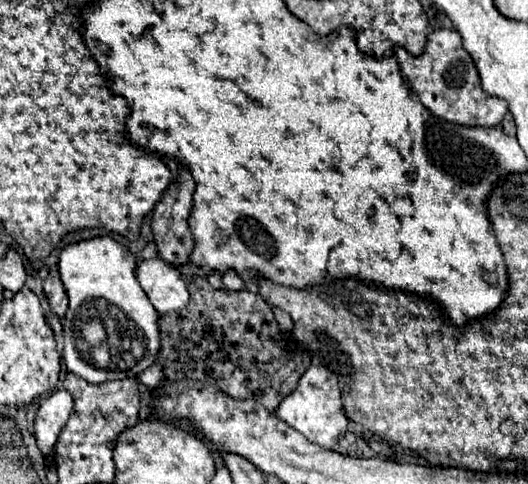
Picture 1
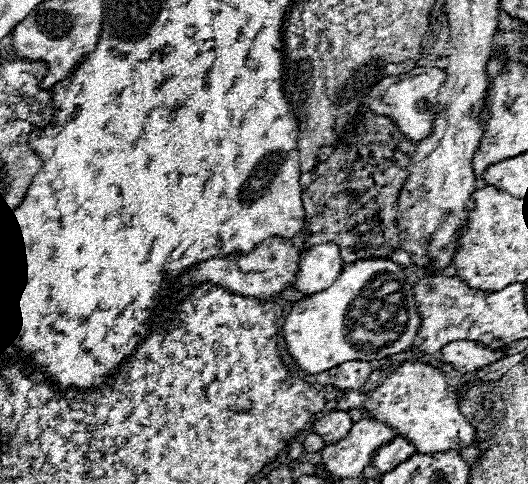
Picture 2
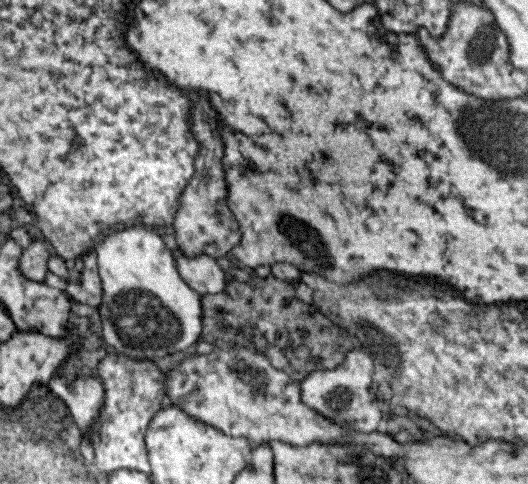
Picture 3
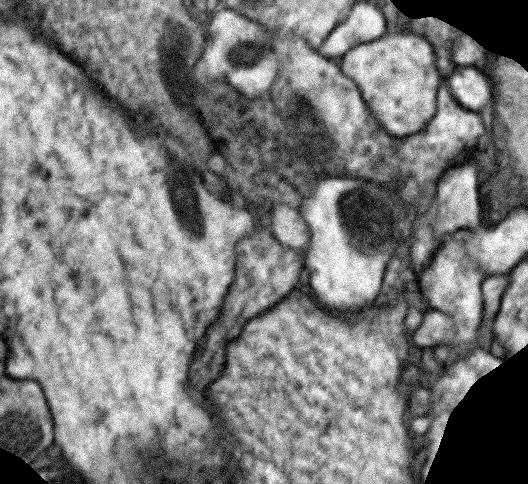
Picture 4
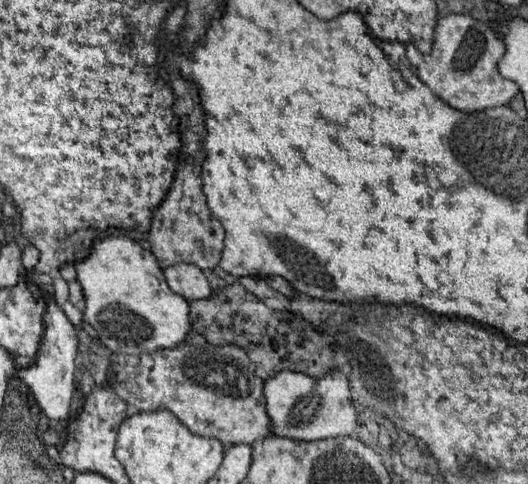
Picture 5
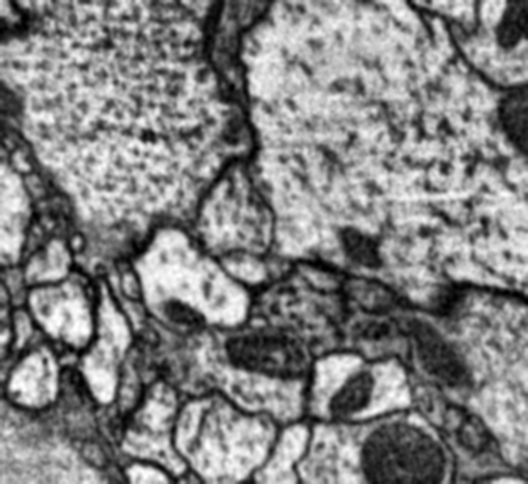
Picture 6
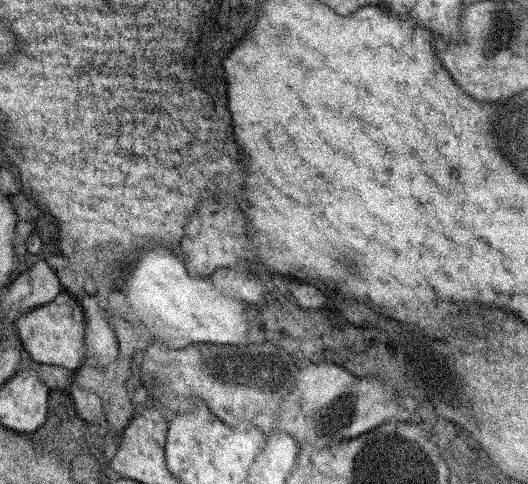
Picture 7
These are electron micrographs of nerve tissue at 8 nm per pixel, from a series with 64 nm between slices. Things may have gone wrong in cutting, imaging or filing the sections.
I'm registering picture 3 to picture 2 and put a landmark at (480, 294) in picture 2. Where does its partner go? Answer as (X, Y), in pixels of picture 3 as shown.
(145, 426)

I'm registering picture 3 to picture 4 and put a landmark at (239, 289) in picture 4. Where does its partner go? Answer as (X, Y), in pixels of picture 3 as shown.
(219, 197)

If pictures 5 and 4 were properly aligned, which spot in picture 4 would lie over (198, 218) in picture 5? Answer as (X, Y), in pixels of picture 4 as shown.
(246, 273)

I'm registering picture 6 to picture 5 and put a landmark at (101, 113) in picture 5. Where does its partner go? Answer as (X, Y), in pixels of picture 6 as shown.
(144, 102)

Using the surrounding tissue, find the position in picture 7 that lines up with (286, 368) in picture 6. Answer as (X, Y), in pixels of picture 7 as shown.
(275, 384)

